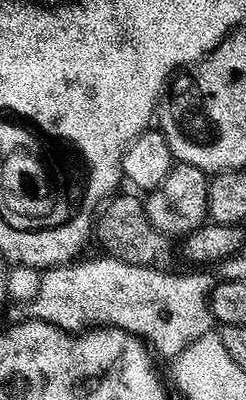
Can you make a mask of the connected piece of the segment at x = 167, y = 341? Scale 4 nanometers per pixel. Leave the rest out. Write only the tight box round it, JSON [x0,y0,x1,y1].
[32,256,214,359]

